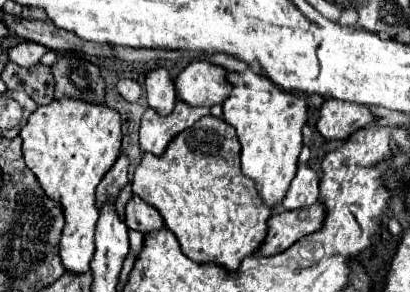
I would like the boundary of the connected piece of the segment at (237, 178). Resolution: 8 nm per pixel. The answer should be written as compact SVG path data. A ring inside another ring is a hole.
M203 117L191 129L179 133L163 157L143 155L139 167L135 169L131 181L133 193L153 205L169 231L175 233L181 243L183 253L195 263L213 263L225 267L229 273L235 273L243 257L259 251L267 235L267 219L271 217L271 207L261 199L255 189L255 183L241 173L239 167L239 141L235 129L217 117Z

